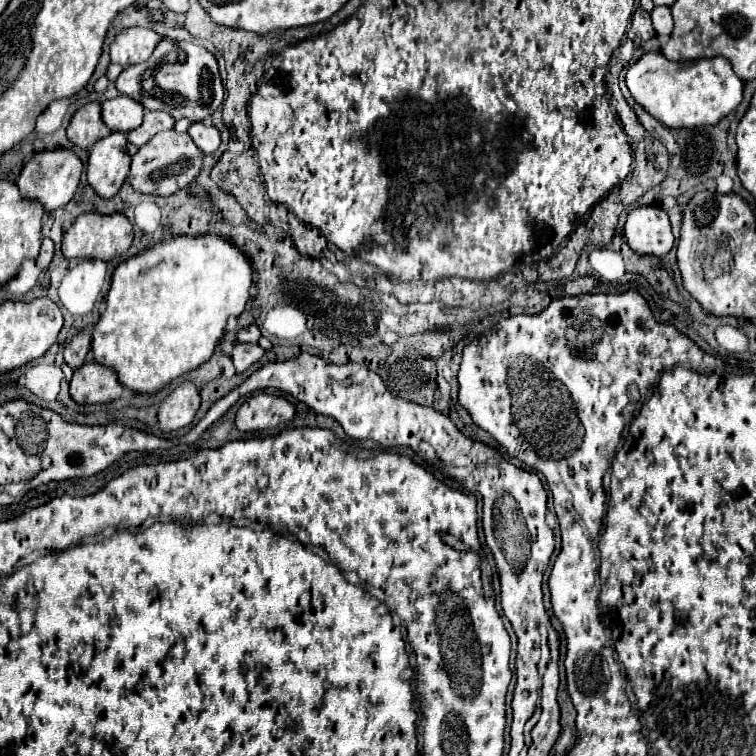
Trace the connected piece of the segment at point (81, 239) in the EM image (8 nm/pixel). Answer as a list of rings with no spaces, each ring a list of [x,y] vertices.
[[[86,212],[76,218],[72,228],[64,234],[62,240],[62,252],[64,256],[70,258],[94,258],[94,260],[112,260],[124,252],[128,252],[132,244],[132,224],[122,212],[114,214],[96,214],[96,212]]]

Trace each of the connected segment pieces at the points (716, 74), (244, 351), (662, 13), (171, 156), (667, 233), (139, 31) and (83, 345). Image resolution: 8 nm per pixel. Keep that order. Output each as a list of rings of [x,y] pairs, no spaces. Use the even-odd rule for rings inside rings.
[[[646,52],[630,66],[626,86],[644,110],[672,128],[718,124],[742,102],[742,80],[732,72],[732,64],[724,58],[670,62],[662,52]]]
[[[234,344],[232,350],[232,362],[238,374],[246,372],[252,364],[256,364],[264,356],[264,350],[258,344]]]
[[[658,6],[652,10],[652,26],[658,36],[670,36],[674,28],[674,20],[668,6]]]
[[[166,130],[156,134],[146,146],[142,146],[132,156],[132,166],[128,172],[128,182],[134,190],[142,194],[154,194],[154,196],[174,196],[182,188],[188,188],[202,170],[204,154],[196,144],[190,140],[190,136],[178,134],[176,130]]]
[[[638,206],[628,214],[624,236],[628,238],[628,246],[642,256],[666,256],[674,244],[674,236],[670,230],[668,214],[660,206]]]
[[[128,28],[116,36],[110,44],[110,58],[114,64],[128,68],[148,60],[162,38],[148,28]]]
[[[84,328],[84,330],[80,330],[80,332],[68,342],[68,346],[64,348],[64,362],[66,362],[72,370],[80,368],[80,366],[88,360],[90,342],[92,342],[92,330],[90,330],[90,328]]]

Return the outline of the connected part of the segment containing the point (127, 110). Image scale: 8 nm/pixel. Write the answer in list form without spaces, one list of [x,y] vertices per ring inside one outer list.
[[[118,96],[102,102],[102,120],[112,132],[130,132],[138,128],[144,118],[144,108],[140,102],[128,96]]]

